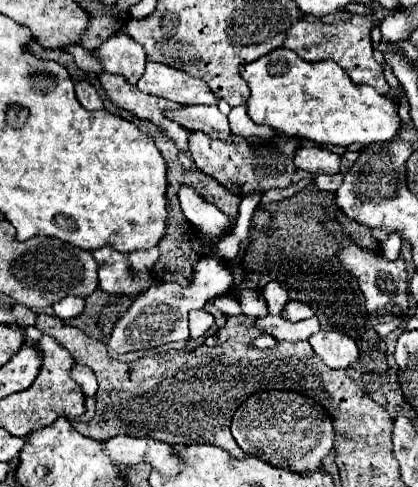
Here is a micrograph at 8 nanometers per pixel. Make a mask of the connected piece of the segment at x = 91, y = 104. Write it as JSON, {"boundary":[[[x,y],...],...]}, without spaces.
{"boundary":[[[88,80],[76,82],[76,96],[78,96],[78,102],[86,110],[102,110],[102,100],[100,100],[98,92],[94,90],[94,86]]]}

